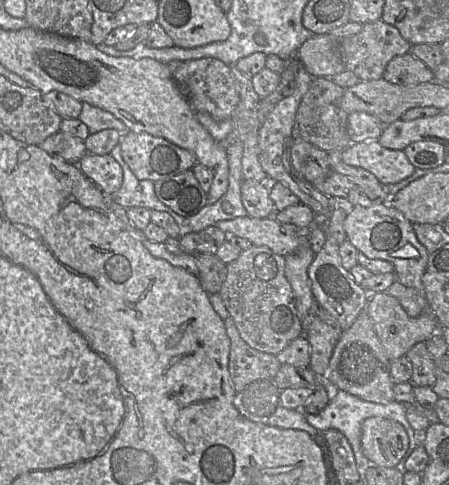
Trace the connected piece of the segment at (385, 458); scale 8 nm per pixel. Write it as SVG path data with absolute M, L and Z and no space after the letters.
M372 417L362 423L361 448L371 466L396 468L406 457L411 441L397 421Z

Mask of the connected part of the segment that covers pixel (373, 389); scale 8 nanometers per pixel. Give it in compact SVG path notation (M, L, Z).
M363 310L336 342L325 376L341 391L368 402L387 404L394 401L395 384L390 375L390 363L391 360L375 332L373 322Z

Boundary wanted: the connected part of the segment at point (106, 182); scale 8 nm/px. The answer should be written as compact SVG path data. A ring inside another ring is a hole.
M86 152L77 166L106 195L113 194L122 185L122 168L110 154L96 155Z

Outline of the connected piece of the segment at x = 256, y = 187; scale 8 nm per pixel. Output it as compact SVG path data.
M270 177L257 182L244 180L241 185L241 200L248 216L254 218L268 218L277 211L269 192L272 184L277 183Z

